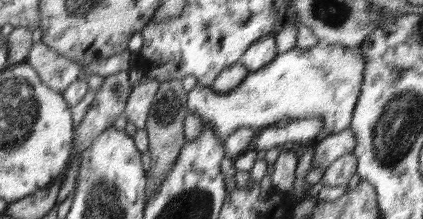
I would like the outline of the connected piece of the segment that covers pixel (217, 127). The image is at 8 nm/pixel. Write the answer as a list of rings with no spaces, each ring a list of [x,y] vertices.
[[[321,41],[317,46],[309,49],[293,48],[289,52],[279,54],[276,59],[257,71],[248,73],[247,79],[229,93],[217,93],[212,87],[195,86],[189,93],[189,110],[199,115],[205,125],[209,125],[223,143],[229,135],[241,127],[251,127],[258,131],[273,126],[281,119],[324,117],[323,134],[320,138],[327,138],[332,134],[345,131],[351,127],[352,116],[355,114],[357,100],[363,91],[364,52],[355,52],[351,48],[341,45],[329,45]]]

